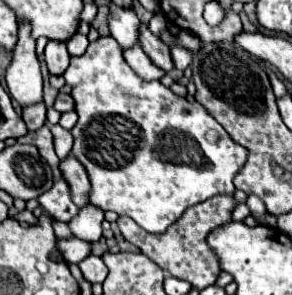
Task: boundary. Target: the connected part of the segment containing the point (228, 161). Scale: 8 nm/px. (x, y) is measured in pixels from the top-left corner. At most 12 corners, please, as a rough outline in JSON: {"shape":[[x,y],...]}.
{"shape":[[70,57],[92,205],[162,233],[248,159],[200,103]]}

